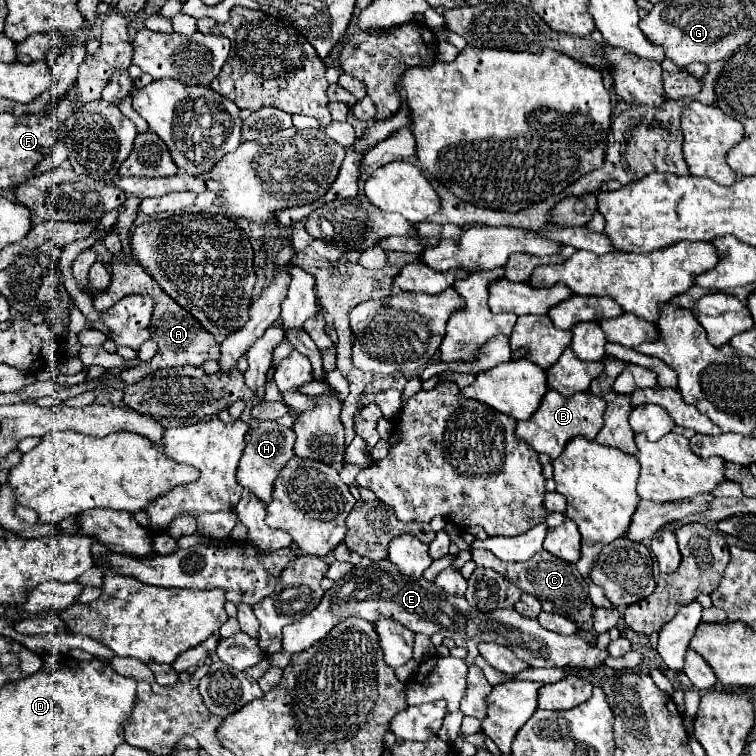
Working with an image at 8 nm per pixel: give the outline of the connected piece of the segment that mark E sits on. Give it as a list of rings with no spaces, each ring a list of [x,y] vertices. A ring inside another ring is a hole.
[[[362,558],[362,566],[356,566],[358,574],[350,576],[350,580],[336,582],[330,590],[326,590],[322,602],[300,622],[288,624],[284,628],[282,646],[286,652],[296,654],[310,648],[314,642],[324,638],[340,620],[358,616],[370,622],[380,620],[380,616],[392,616],[412,632],[420,632],[426,636],[442,634],[452,638],[456,646],[464,646],[468,650],[468,658],[476,658],[476,646],[480,642],[496,642],[512,648],[520,660],[524,660],[532,668],[546,666],[570,666],[570,668],[600,668],[608,656],[608,650],[596,652],[596,646],[586,644],[578,636],[560,636],[556,632],[544,630],[538,620],[528,620],[520,616],[514,608],[500,608],[492,612],[480,612],[472,608],[464,596],[448,594],[438,588],[434,582],[426,578],[404,578],[404,574],[392,564],[388,558],[372,562],[370,558]]]

